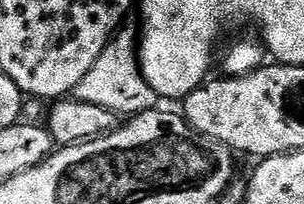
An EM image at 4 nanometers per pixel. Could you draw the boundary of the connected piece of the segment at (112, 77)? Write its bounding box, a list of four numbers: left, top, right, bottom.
[73,28,157,119]

